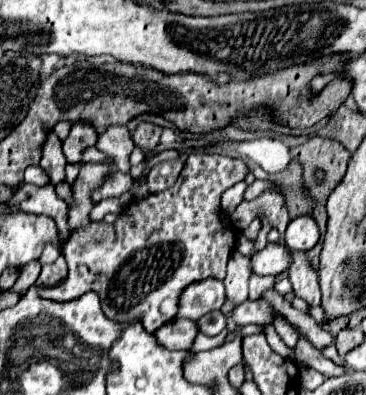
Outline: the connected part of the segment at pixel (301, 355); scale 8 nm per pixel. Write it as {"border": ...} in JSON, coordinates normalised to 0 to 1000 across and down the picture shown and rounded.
{"border":[[[817,846],[817,866],[811,866],[811,896],[806,896],[806,916],[817,916],[822,927],[833,932],[855,932],[866,942],[877,942],[883,952],[926,952],[926,947],[943,947],[943,932],[937,927],[921,927],[910,922],[904,911],[893,911],[877,891],[866,891],[844,861],[833,861],[833,851]]]}

